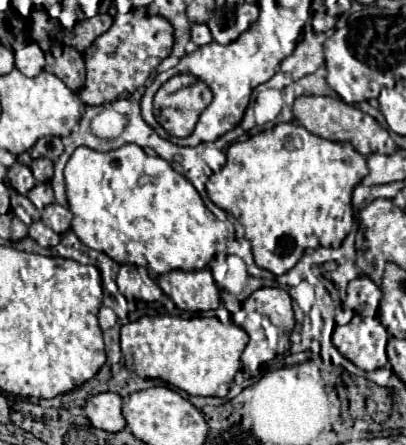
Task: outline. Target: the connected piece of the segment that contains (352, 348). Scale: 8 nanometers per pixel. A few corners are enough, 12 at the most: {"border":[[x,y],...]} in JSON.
{"border":[[354,315],[332,343],[358,369],[386,365],[388,331]]}

